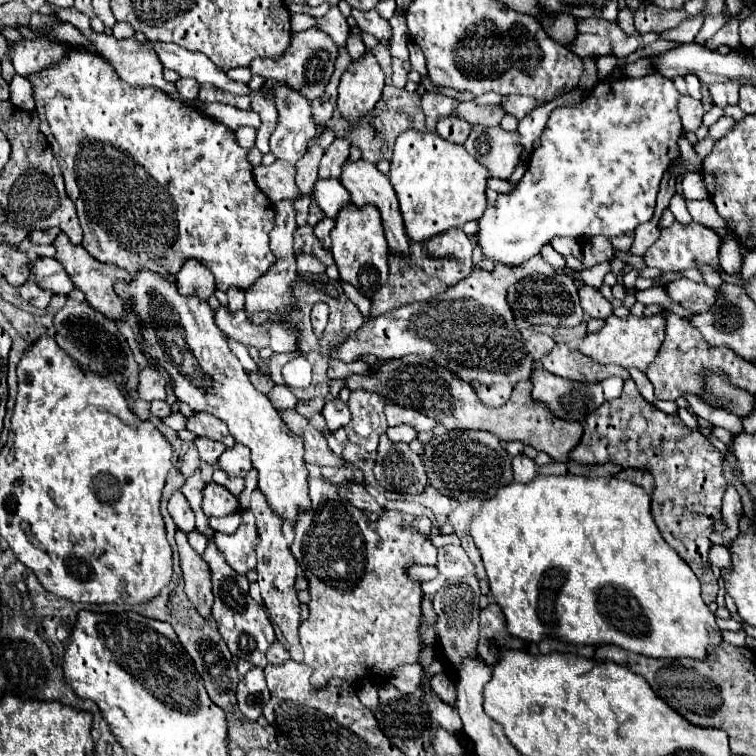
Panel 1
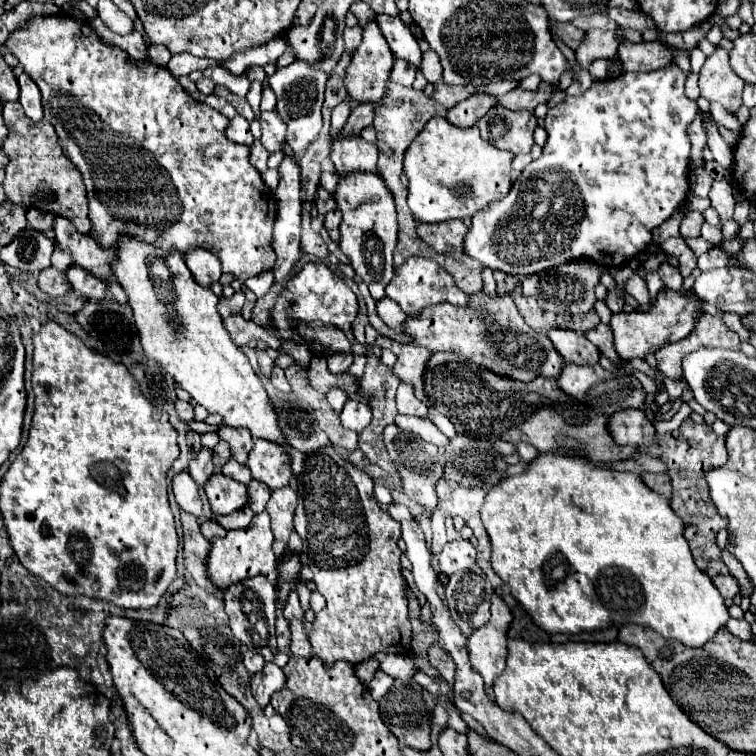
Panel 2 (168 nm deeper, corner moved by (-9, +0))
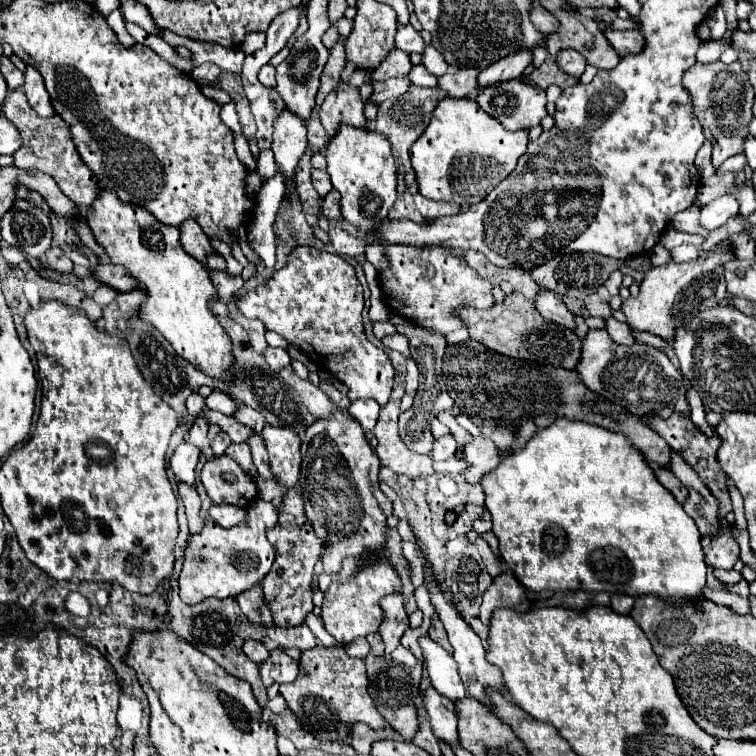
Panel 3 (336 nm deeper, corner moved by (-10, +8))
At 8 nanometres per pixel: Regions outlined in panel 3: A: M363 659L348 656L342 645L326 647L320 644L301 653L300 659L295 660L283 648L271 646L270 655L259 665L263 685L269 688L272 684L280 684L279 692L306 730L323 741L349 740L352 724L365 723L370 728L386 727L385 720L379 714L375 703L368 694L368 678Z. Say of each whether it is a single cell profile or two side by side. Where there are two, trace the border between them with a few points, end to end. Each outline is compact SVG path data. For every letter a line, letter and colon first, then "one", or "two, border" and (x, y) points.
A: two, border (298, 660), (298, 672), (295, 679), (280, 685)

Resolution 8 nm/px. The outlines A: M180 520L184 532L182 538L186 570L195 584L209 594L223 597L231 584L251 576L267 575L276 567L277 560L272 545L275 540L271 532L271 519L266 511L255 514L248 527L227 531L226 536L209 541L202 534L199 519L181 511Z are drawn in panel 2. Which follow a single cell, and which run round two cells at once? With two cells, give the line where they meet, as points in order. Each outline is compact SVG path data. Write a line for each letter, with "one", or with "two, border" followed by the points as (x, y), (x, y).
A: two, border (209, 540), (210, 548), (205, 562), (209, 579), (224, 591)

